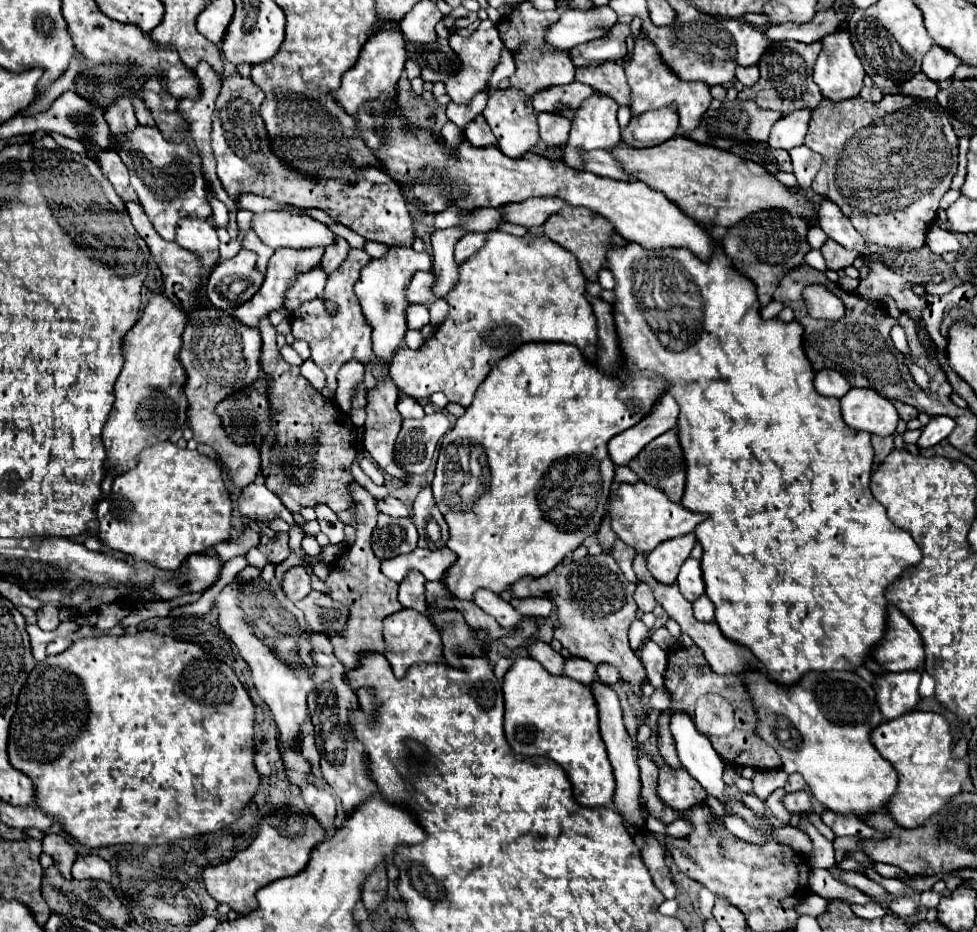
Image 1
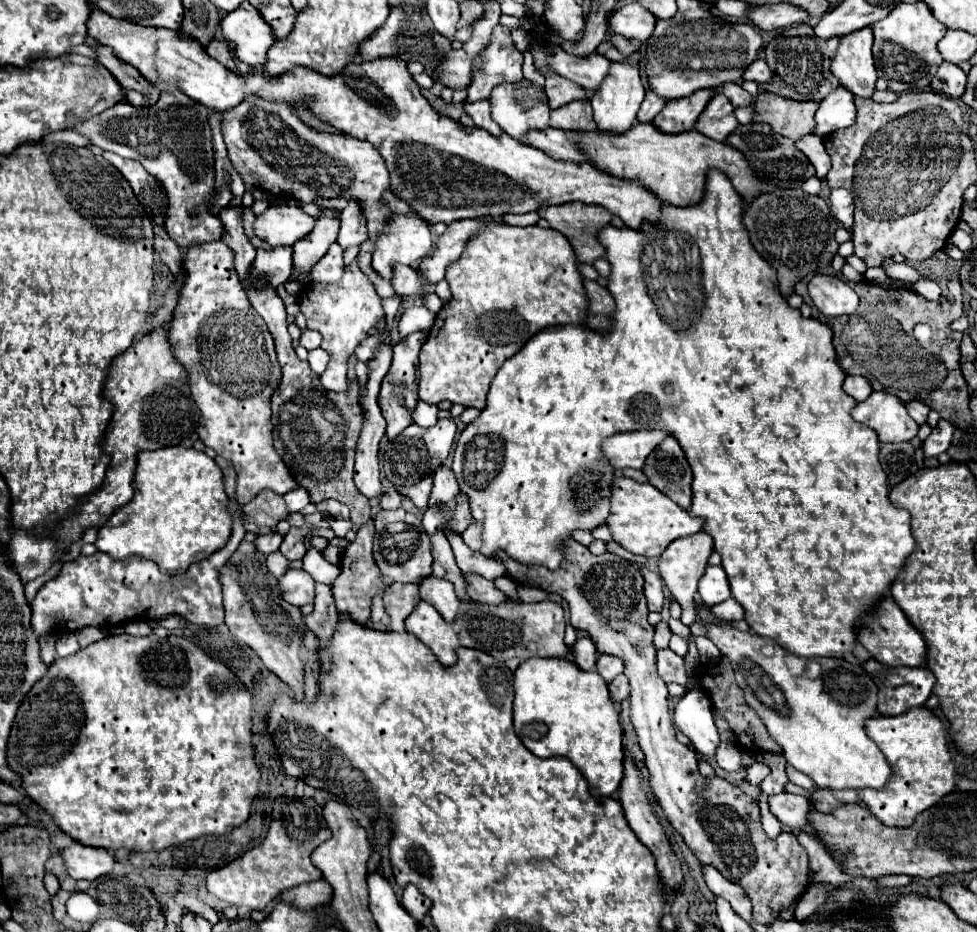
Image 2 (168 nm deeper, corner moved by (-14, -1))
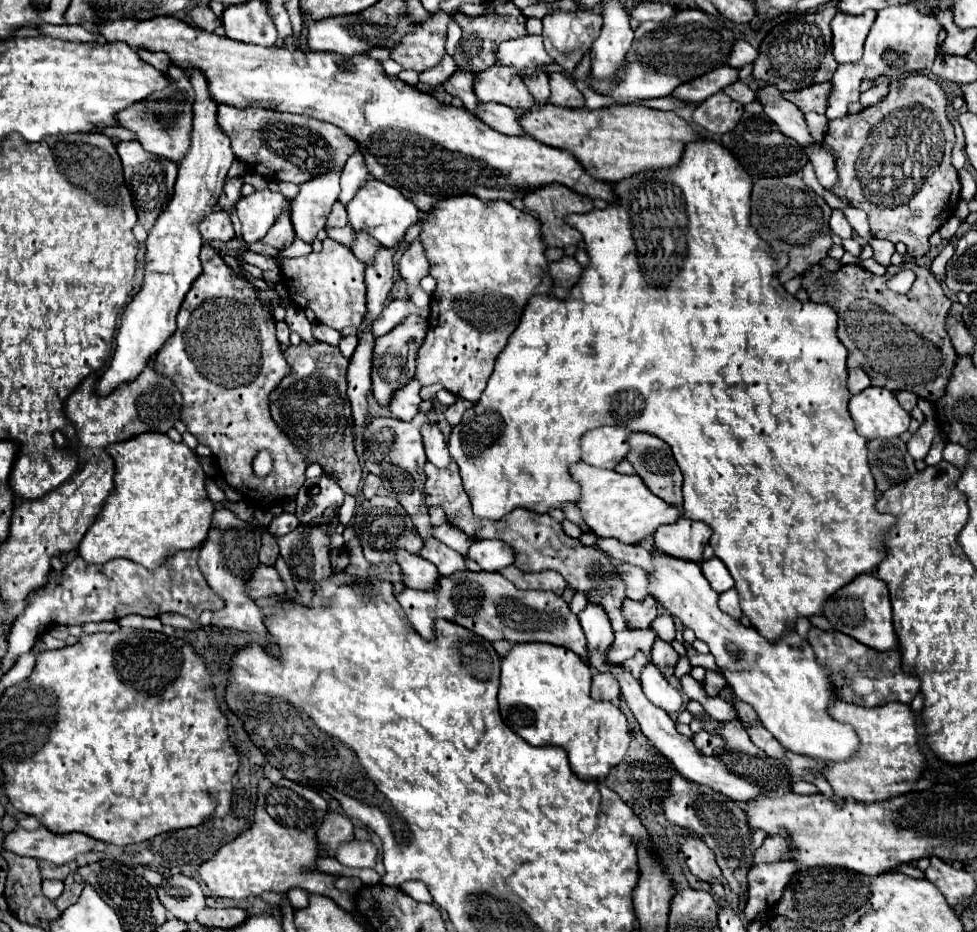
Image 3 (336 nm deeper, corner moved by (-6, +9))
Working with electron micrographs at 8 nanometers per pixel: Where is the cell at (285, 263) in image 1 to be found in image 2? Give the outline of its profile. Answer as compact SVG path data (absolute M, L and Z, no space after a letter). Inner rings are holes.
M324 210L324 214L316 220L314 230L310 232L310 236L306 236L304 240L298 240L298 244L292 246L294 254L292 254L292 268L294 268L294 276L292 280L296 280L296 276L302 272L310 272L312 266L316 266L316 262L322 260L322 256L328 252L330 244L336 242L338 238L338 212L332 210Z

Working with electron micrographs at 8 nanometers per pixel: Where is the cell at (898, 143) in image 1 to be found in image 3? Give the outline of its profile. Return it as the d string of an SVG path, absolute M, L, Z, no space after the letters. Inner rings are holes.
M910 74L908 78L904 80L894 80L890 82L890 92L884 100L880 100L878 104L870 106L870 108L864 108L862 112L858 114L848 114L844 118L838 118L838 120L832 120L828 122L828 132L826 132L826 138L824 138L824 144L834 152L836 156L836 170L838 170L838 186L834 186L834 192L836 196L842 196L842 198L848 198L852 202L854 208L860 208L868 214L868 220L870 220L870 230L872 230L872 236L874 238L888 238L890 242L904 242L908 246L908 254L918 258L918 256L924 256L928 250L930 250L930 244L928 244L928 238L930 234L934 234L950 216L950 206L952 206L952 214L954 214L954 208L958 206L960 202L960 180L958 180L958 172L956 168L952 166L950 162L950 156L952 156L952 148L956 144L956 136L954 136L954 126L950 124L948 116L946 116L946 110L948 110L948 98L944 94L944 90L938 86L936 80L932 80L930 76L924 76L924 74Z

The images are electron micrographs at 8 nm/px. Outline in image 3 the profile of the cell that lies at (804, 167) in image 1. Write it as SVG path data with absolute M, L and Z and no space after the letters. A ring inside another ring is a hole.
M768 84L768 86L762 86L756 94L758 94L760 104L764 106L764 114L782 130L782 134L794 138L800 146L814 142L804 122L802 110L798 110L796 104L786 100L780 90Z

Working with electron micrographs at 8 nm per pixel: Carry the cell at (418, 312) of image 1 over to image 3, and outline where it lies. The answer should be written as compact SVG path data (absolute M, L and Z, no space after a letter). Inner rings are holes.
M392 300L390 304L384 306L382 314L374 320L374 326L372 326L372 334L374 338L378 336L384 336L386 332L390 332L394 326L398 326L406 316L410 314L418 314L420 310L412 306L408 300Z

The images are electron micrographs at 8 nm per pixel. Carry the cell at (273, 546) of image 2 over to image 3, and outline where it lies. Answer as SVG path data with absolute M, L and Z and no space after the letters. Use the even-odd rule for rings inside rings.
M282 512L280 516L276 516L274 520L272 520L272 524L268 526L268 530L270 530L270 534L288 534L288 532L292 532L296 526L298 526L300 522L298 522L298 518L296 518L296 514L288 514L288 512Z

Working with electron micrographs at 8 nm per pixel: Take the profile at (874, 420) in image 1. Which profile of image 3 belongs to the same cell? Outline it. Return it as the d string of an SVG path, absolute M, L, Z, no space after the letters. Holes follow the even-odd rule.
M870 386L852 396L848 408L856 422L856 432L866 440L898 438L910 426L910 414L890 390Z

